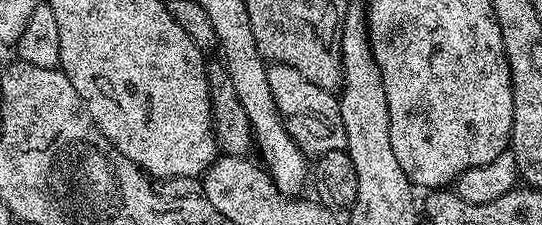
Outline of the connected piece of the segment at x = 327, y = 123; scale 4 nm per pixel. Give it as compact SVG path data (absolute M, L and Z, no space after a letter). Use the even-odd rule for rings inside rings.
M270 63L266 68L266 76L280 121L303 155L317 157L346 150L344 121L340 117L339 96L335 92L320 89L320 85L312 85L312 81L308 81L308 77L304 77L304 73L299 73L292 65Z

